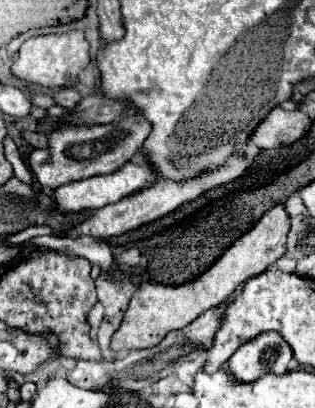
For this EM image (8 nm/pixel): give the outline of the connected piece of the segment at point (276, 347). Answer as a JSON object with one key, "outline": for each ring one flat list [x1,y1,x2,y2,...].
{"outline":[[265,332,239,346,229,358,227,368,237,382,255,382,269,372,285,374,291,356,291,348,277,332]]}

